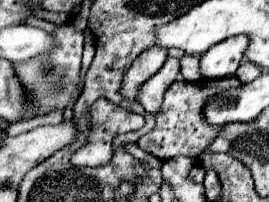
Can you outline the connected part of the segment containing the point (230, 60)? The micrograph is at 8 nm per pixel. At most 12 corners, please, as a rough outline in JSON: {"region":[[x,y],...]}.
{"region":[[247,35],[217,43],[201,57],[207,79],[233,77]]}

